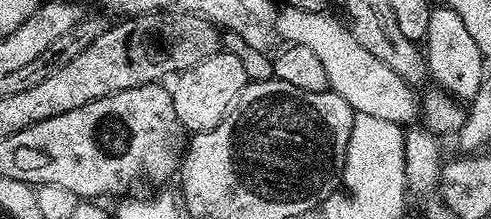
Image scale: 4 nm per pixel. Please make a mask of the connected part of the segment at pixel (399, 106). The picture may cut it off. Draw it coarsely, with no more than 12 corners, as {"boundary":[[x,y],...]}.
{"boundary":[[330,29],[328,87],[356,113],[404,127],[413,86],[354,39]]}

